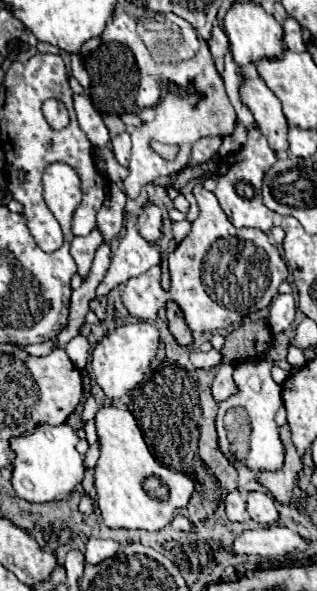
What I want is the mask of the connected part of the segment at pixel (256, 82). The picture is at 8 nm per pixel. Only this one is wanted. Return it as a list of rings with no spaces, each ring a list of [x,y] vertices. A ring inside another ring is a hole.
[[[252,68],[252,74],[242,74],[240,84],[240,98],[242,104],[248,106],[248,110],[254,114],[258,130],[266,136],[272,150],[286,150],[286,116],[282,114],[280,100],[276,94],[266,86],[266,82],[256,74]]]

